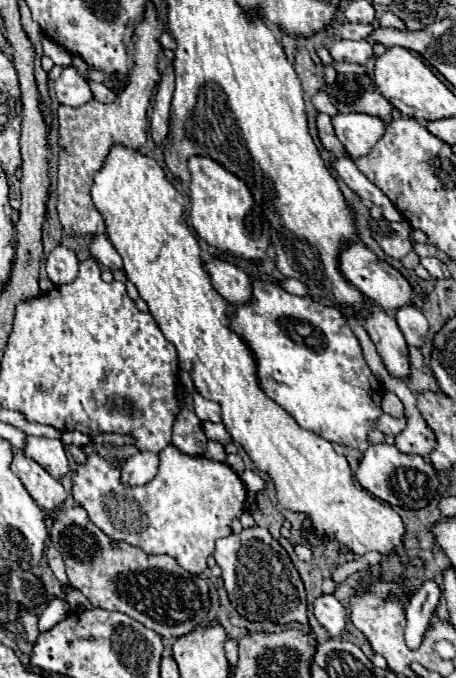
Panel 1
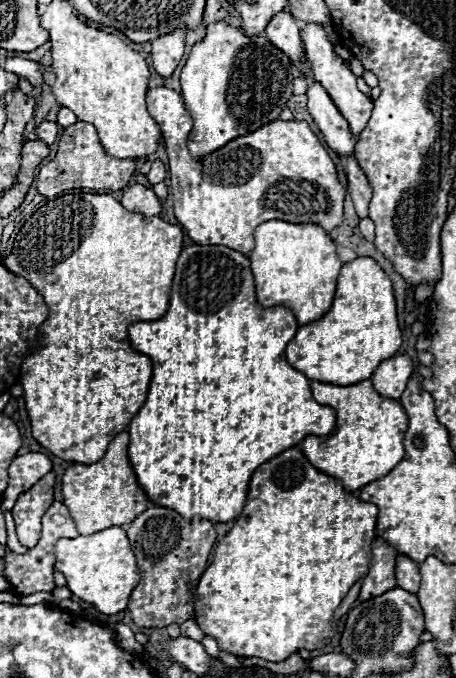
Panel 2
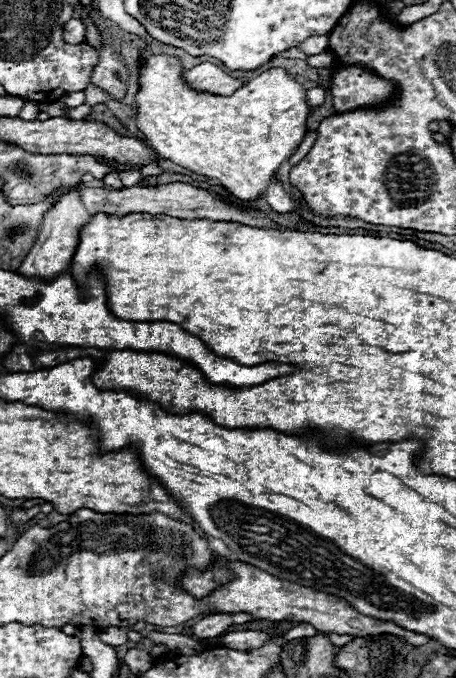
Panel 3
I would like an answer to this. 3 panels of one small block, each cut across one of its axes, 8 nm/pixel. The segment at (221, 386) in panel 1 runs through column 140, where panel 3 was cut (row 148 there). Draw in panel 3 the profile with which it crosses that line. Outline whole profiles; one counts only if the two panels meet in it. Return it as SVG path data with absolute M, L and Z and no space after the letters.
M146 54L136 102L136 126L146 134L158 156L220 180L240 200L264 196L280 164L296 152L308 132L306 88L282 68L260 74L232 96L214 96L194 92L184 84L178 58Z

